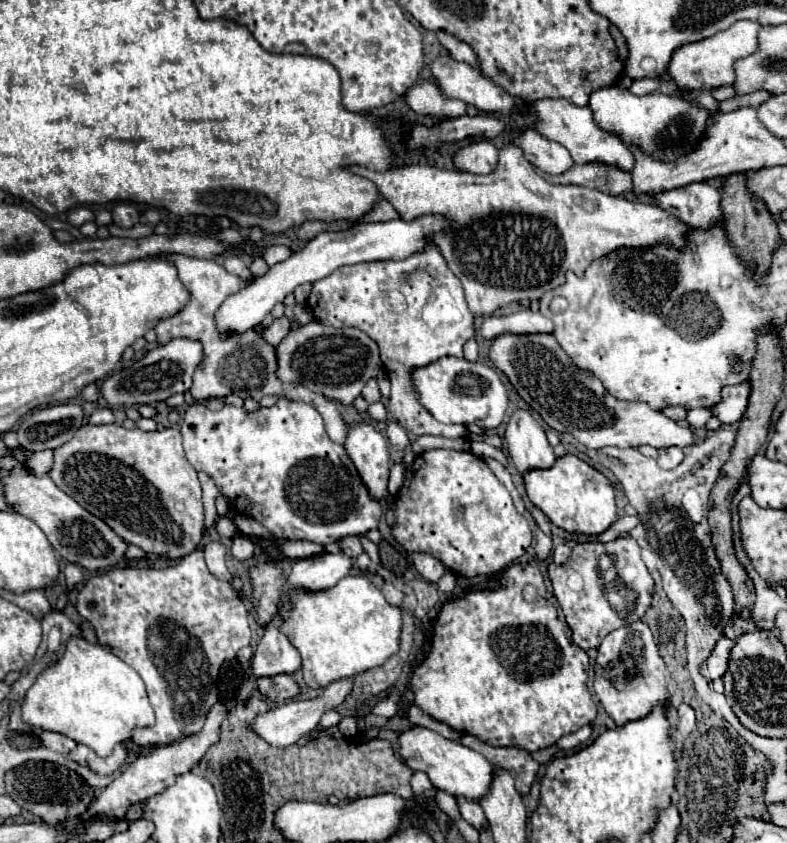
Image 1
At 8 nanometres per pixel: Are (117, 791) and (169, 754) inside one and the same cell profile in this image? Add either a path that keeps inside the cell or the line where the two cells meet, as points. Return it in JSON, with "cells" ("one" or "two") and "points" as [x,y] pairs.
{"cells":"one","points":[[142,770]]}

